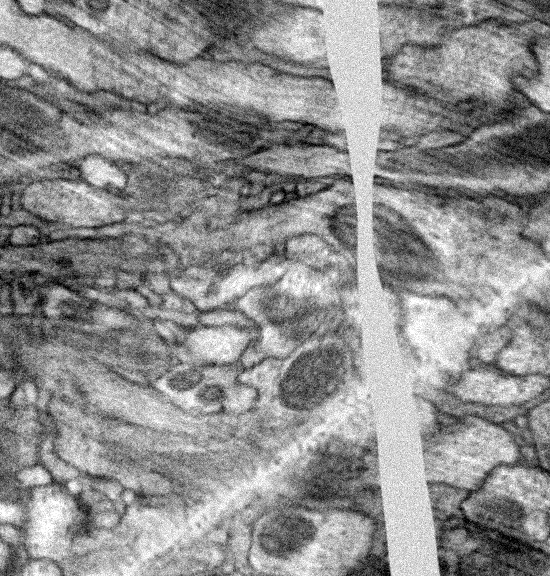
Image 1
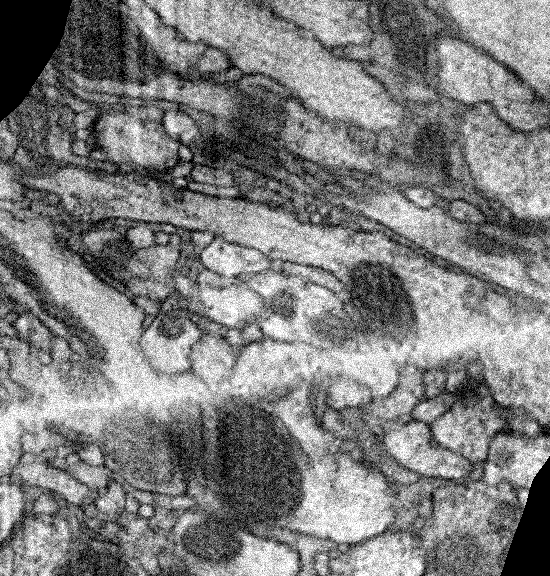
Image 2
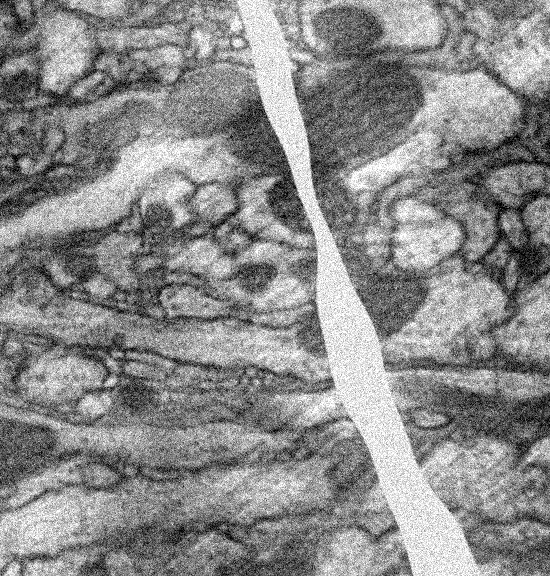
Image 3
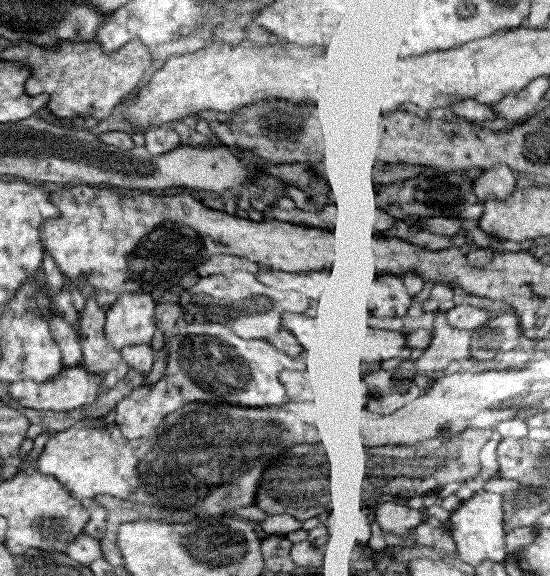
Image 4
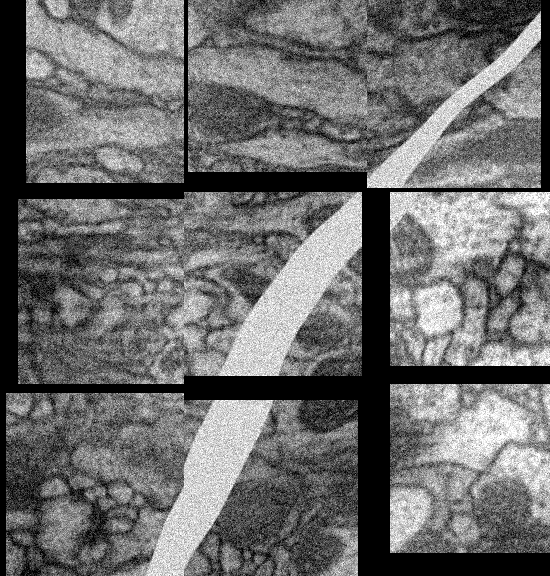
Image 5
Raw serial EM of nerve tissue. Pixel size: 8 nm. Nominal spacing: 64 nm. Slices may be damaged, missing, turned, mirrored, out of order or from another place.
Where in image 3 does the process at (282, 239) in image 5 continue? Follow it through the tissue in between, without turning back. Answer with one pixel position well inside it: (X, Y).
(287, 316)

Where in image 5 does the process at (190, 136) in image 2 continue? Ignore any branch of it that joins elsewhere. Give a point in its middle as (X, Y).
(114, 160)

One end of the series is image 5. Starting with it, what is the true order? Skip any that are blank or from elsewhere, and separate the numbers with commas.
5, 1, 4, 3, 2

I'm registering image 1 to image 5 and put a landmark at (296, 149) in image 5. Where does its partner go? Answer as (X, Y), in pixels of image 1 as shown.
(304, 159)

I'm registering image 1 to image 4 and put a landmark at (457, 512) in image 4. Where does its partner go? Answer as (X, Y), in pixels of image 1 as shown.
(80, 508)

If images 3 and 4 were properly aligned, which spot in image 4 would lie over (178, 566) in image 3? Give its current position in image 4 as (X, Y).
(331, 3)

